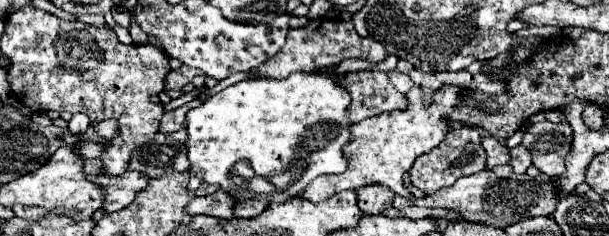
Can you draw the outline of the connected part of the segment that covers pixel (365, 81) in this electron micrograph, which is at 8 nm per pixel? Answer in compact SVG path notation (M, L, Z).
M349 72L347 76L337 78L351 92L353 124L385 110L403 110L403 106L407 106L405 94L397 92L385 72Z

